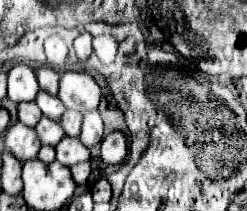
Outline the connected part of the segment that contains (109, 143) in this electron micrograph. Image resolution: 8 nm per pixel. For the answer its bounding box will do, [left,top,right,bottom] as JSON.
[100,131,126,165]

